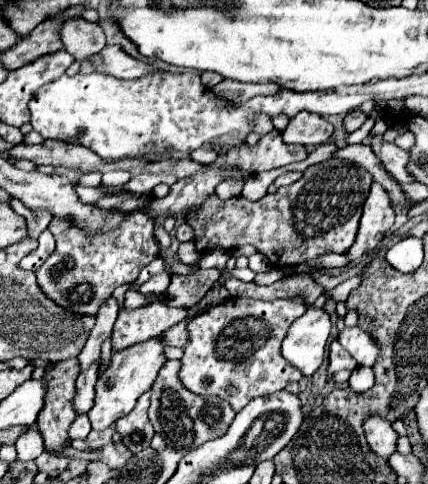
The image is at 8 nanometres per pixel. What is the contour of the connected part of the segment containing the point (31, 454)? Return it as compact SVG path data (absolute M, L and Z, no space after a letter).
M28 429L28 433L20 435L20 441L16 441L16 451L20 461L32 461L44 451L42 435L36 429Z

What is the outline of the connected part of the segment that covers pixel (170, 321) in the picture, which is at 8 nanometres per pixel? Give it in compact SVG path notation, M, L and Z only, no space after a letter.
M162 301L148 303L146 307L128 309L122 307L112 329L112 349L120 351L140 341L158 337L172 325L180 323L186 317L184 309L174 309Z

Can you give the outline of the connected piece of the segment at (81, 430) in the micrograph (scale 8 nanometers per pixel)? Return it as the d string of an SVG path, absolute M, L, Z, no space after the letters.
M78 415L68 431L70 439L86 439L86 435L90 433L90 421L86 415Z

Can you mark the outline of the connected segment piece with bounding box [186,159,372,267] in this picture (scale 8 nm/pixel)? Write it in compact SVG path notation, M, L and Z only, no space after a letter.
M328 159L316 165L310 165L304 175L288 185L288 187L280 187L276 193L268 193L258 201L248 201L246 197L232 197L232 199L218 199L216 195L210 197L198 213L192 213L186 217L188 225L192 225L196 237L196 249L202 253L210 247L222 247L222 249L234 249L236 245L244 245L250 243L254 245L262 255L266 255L270 259L270 263L274 265L300 265L304 261L316 259L320 255L326 253L346 253L354 241L356 241L356 233L358 233L358 221L362 217L362 205L368 197L370 191L370 183L372 183L372 175L350 163L350 161L342 161L342 159Z

